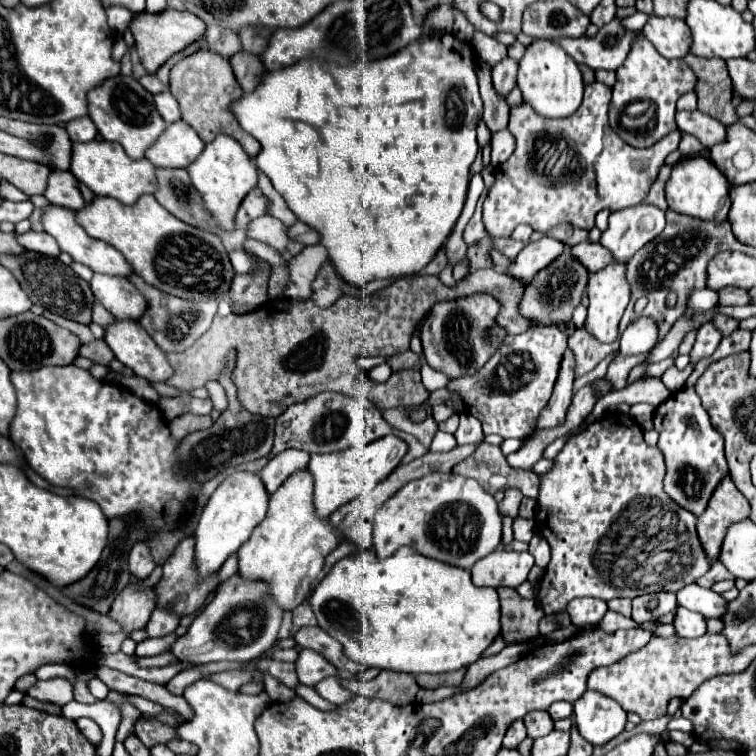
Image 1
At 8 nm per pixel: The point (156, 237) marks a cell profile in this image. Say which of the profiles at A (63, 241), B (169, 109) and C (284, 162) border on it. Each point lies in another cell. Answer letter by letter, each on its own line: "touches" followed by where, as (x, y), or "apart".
A: touches (104, 241)
B: apart
C: apart

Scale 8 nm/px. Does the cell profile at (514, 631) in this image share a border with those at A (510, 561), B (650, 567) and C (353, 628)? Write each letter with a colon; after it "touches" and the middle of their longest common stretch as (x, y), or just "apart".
A: touches (505, 587)
B: touches (541, 606)
C: touches (499, 611)

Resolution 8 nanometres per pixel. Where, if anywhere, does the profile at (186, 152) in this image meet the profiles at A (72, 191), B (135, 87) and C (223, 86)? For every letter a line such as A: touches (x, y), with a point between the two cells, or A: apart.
A: apart
B: touches (155, 140)
C: touches (194, 130)

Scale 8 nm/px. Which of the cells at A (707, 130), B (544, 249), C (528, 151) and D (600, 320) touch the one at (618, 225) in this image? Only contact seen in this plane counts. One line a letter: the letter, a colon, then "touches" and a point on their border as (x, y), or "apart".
A: apart
B: apart
C: touches (628, 206)
D: touches (619, 262)

